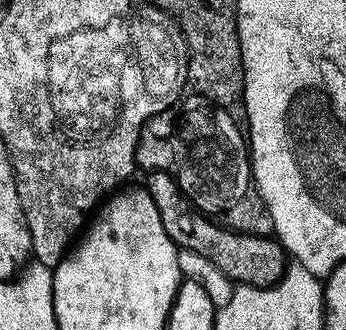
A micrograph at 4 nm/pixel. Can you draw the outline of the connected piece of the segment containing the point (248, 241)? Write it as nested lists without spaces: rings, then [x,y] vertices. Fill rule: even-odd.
[[[155,171],[147,174],[146,188],[150,199],[154,199],[154,207],[162,219],[162,227],[166,227],[166,235],[180,249],[198,251],[198,255],[206,255],[218,271],[222,271],[234,283],[242,285],[277,285],[286,268],[286,254],[283,245],[271,236],[255,237],[249,233],[235,233],[216,224],[215,220],[201,215],[191,201],[184,196],[178,183],[168,173]]]

